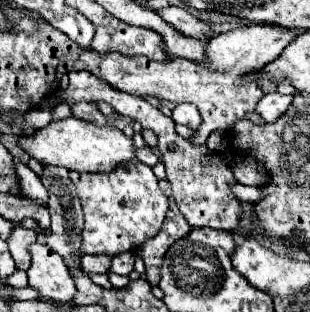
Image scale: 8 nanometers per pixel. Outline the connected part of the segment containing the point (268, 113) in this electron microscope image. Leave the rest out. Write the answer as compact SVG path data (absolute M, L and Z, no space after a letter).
M272 92L262 96L262 100L256 104L256 112L264 122L276 122L276 118L288 110L290 102L292 96L282 96L278 92Z

